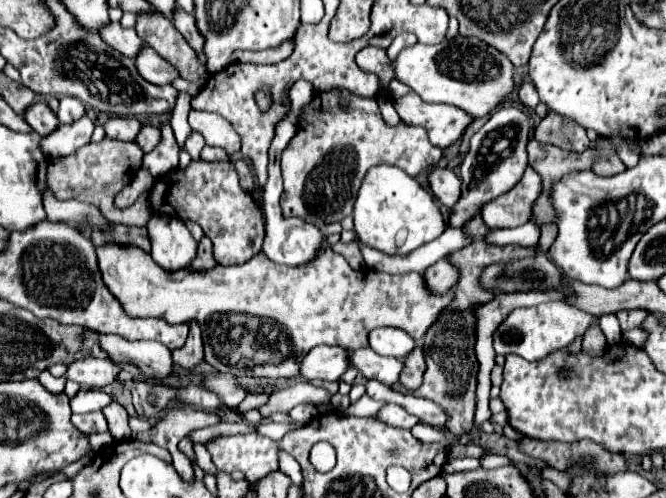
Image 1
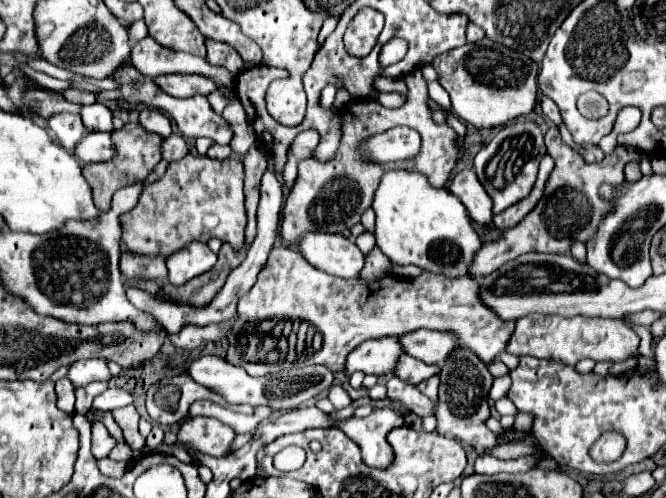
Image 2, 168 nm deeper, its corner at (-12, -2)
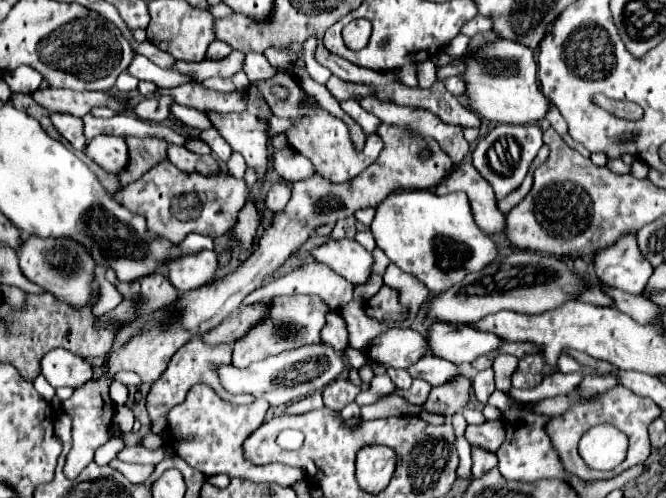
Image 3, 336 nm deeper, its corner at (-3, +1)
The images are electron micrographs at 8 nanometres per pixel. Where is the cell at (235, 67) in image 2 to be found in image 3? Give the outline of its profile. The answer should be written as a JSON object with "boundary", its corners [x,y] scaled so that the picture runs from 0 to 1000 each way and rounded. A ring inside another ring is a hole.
{"boundary":[[[320,80],[311,96],[311,116],[317,120],[329,120],[329,116],[338,116],[341,108],[347,104],[347,96],[341,88],[335,88],[332,80]]]}

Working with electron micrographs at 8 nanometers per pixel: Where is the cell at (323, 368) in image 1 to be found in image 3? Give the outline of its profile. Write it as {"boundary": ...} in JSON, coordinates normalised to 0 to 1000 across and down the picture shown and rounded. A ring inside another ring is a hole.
{"boundary":[[[587,659],[560,679],[548,703],[554,723],[572,739],[611,743],[617,731],[623,731],[623,723],[629,723],[629,715],[641,711],[641,687],[617,659]]]}

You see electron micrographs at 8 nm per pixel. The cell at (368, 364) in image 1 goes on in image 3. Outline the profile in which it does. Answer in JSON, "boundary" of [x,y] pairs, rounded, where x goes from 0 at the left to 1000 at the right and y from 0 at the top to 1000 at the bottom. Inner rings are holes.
{"boundary":[[[644,711],[632,715],[629,727],[623,727],[614,739],[614,747],[620,759],[632,759],[632,763],[644,767],[647,775],[659,775],[659,771],[665,771],[689,751],[677,727],[659,723],[656,715],[644,715]]]}

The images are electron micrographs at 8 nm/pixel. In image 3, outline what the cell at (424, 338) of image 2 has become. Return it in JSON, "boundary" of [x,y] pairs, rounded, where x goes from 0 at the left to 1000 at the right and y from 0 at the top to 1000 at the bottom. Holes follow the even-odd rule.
{"boundary":[[[650,647],[638,683],[644,711],[680,727],[707,765],[716,751],[709,735],[710,723],[722,711],[746,703],[755,691],[755,683],[743,679],[737,667],[719,667],[707,655],[671,647]]]}

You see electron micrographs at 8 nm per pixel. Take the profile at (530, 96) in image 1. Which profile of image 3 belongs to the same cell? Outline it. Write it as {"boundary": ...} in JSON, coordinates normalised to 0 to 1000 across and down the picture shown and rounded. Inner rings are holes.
{"boundary":[[[833,213],[824,217],[824,225],[818,229],[818,241],[827,249],[827,257],[830,257],[833,265],[839,265],[839,269],[848,269],[848,265],[851,265],[851,249],[848,249],[845,233],[839,229],[839,221],[836,221]]]}

